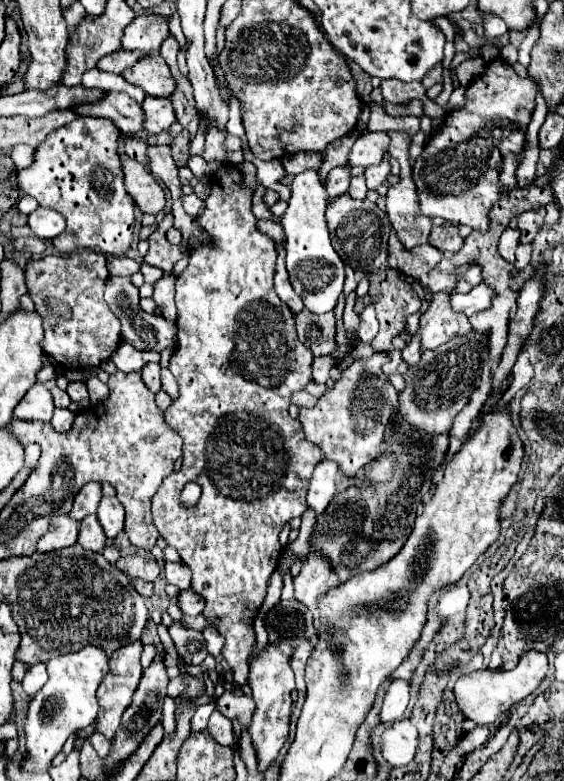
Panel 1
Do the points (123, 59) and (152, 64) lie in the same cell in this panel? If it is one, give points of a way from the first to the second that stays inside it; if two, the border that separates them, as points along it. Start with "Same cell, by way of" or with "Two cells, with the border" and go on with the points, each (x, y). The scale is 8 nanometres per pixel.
Two cells, with the border (121, 74), (126, 69), (133, 67), (138, 62), (138, 59), (141, 59), (144, 55)

